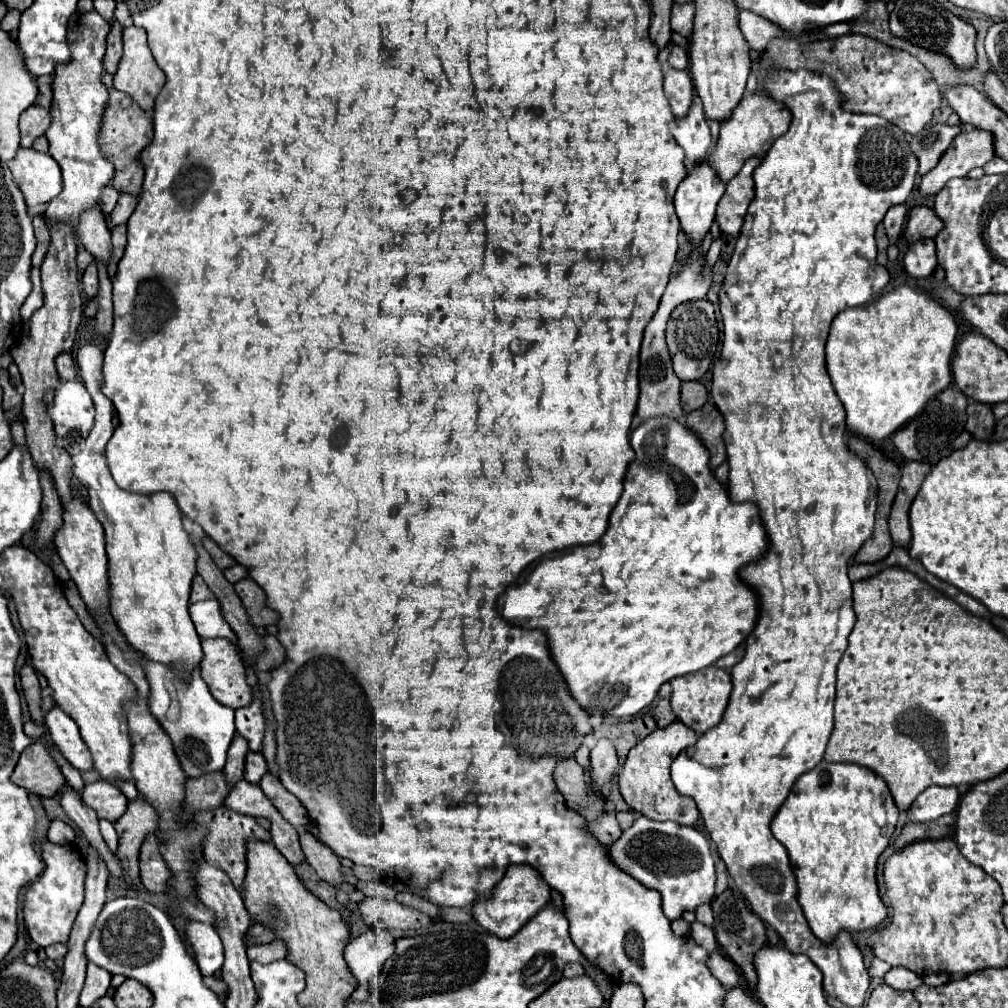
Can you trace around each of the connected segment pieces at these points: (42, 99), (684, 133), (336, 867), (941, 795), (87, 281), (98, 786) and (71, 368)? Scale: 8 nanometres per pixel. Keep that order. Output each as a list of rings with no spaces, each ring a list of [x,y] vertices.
[[[38,76],[36,84],[38,84],[38,98],[36,104],[42,108],[50,108],[52,106],[52,76]]]
[[[694,96],[694,104],[688,116],[678,122],[672,134],[676,142],[682,146],[682,150],[686,152],[686,158],[690,164],[696,166],[696,164],[702,164],[702,160],[706,160],[706,152],[712,144],[712,138],[710,138],[710,128],[706,124],[706,114],[702,112],[702,102],[698,100],[698,96]]]
[[[300,832],[300,844],[306,856],[306,862],[316,870],[316,874],[324,882],[332,886],[346,884],[344,874],[340,870],[340,858],[326,844],[318,842],[310,832]]]
[[[934,786],[934,788],[926,788],[926,792],[922,792],[922,796],[918,796],[918,800],[914,800],[914,804],[908,810],[908,820],[910,822],[930,822],[936,820],[944,814],[950,814],[958,808],[960,802],[960,794],[956,788],[942,788],[942,786]]]
[[[92,262],[86,270],[84,270],[84,292],[88,294],[88,298],[96,296],[98,292],[98,286],[100,286],[100,280],[98,280],[98,268],[96,268],[96,262]]]
[[[106,780],[86,784],[86,788],[82,790],[82,800],[98,814],[98,818],[110,822],[116,822],[126,812],[128,806],[128,800],[122,794],[122,790]]]
[[[62,352],[56,358],[56,370],[60,374],[62,380],[74,380],[76,376],[76,366],[74,366],[74,358],[70,352]]]

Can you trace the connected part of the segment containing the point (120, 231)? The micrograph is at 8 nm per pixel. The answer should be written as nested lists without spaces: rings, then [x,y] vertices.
[[[126,224],[119,225],[111,232],[111,240],[113,246],[112,262],[108,266],[108,275],[113,278],[117,271],[117,264],[124,254],[127,244],[127,226]]]

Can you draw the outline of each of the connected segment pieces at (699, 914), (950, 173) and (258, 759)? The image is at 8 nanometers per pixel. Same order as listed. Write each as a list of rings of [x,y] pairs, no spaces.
[[[700,904],[700,906],[696,908],[696,920],[712,928],[712,924],[714,924],[714,916],[712,916],[712,908],[710,908],[710,904]]]
[[[970,130],[960,132],[950,148],[942,154],[938,164],[920,178],[918,194],[922,198],[938,194],[948,180],[964,178],[972,168],[984,166],[994,158],[990,132]]]
[[[248,752],[244,780],[248,780],[250,784],[258,784],[266,772],[268,772],[268,766],[266,766],[264,756],[260,752]]]

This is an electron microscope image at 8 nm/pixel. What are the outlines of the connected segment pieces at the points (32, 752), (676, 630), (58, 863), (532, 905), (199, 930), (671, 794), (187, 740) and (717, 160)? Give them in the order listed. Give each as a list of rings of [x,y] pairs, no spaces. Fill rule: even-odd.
[[[42,736],[30,744],[12,774],[14,784],[38,796],[56,796],[66,786],[66,778],[50,754],[50,738]]]
[[[668,420],[668,422],[644,422],[640,424],[632,436],[630,436],[630,446],[636,452],[636,458],[628,464],[626,476],[624,476],[624,492],[616,504],[616,508],[610,514],[608,520],[608,530],[606,534],[588,546],[572,546],[566,548],[558,554],[552,554],[548,558],[542,558],[534,568],[526,570],[514,586],[510,586],[504,592],[504,606],[502,598],[498,602],[500,614],[506,622],[520,626],[524,630],[542,630],[548,638],[548,648],[554,664],[558,666],[570,696],[590,714],[600,714],[600,716],[634,716],[650,702],[656,698],[658,688],[676,678],[676,676],[686,676],[692,672],[698,672],[702,668],[708,668],[714,664],[718,658],[726,656],[732,652],[754,628],[756,616],[758,616],[758,602],[756,594],[740,582],[738,570],[748,564],[750,560],[756,560],[762,550],[766,550],[766,534],[760,524],[758,508],[754,504],[734,504],[728,500],[728,494],[724,488],[716,482],[714,474],[708,468],[708,454],[706,448],[694,434],[678,420]]]
[[[52,842],[44,844],[42,860],[46,868],[40,874],[40,878],[32,882],[24,898],[24,922],[26,922],[30,938],[40,948],[46,948],[56,942],[68,942],[70,928],[76,920],[78,908],[84,902],[86,862],[74,846],[56,846]]]
[[[510,864],[506,868],[504,878],[492,888],[492,892],[478,896],[478,900],[472,904],[472,916],[482,928],[496,934],[498,938],[510,938],[548,900],[550,900],[550,886],[542,880],[542,876],[536,872],[536,868],[532,868],[530,864]]]
[[[186,922],[184,934],[186,940],[190,942],[190,948],[194,952],[202,976],[214,976],[224,964],[224,946],[218,932],[206,924]]]
[[[674,720],[674,724],[670,724],[666,728],[658,728],[654,734],[646,736],[642,742],[638,742],[630,750],[630,754],[624,762],[624,768],[620,770],[618,786],[620,786],[622,798],[632,808],[632,812],[642,814],[650,820],[660,820],[660,822],[674,820],[674,822],[686,824],[686,826],[694,826],[698,822],[698,818],[700,818],[698,806],[688,796],[680,796],[680,792],[674,788],[674,784],[670,780],[670,764],[686,746],[692,746],[696,740],[698,740],[698,736],[694,730],[686,728],[680,720]]]
[[[142,656],[142,668],[146,674],[146,680],[150,684],[150,696],[148,696],[148,708],[154,714],[154,718],[160,722],[160,726],[166,730],[174,744],[174,752],[188,776],[208,774],[222,770],[226,764],[226,752],[234,738],[234,710],[222,706],[216,702],[206,686],[206,682],[200,676],[200,666],[194,666],[192,672],[188,672],[188,680],[184,672],[176,664],[160,664],[152,662]],[[172,696],[180,702],[180,718],[178,722],[166,720],[166,710],[172,700]]]
[[[746,94],[742,102],[734,108],[732,116],[720,124],[720,136],[716,148],[708,156],[708,164],[716,170],[722,182],[728,182],[732,176],[740,172],[742,164],[748,158],[754,156],[762,158],[768,152],[768,148],[774,144],[774,140],[788,130],[790,120],[792,116],[784,104],[768,98],[766,94]]]

